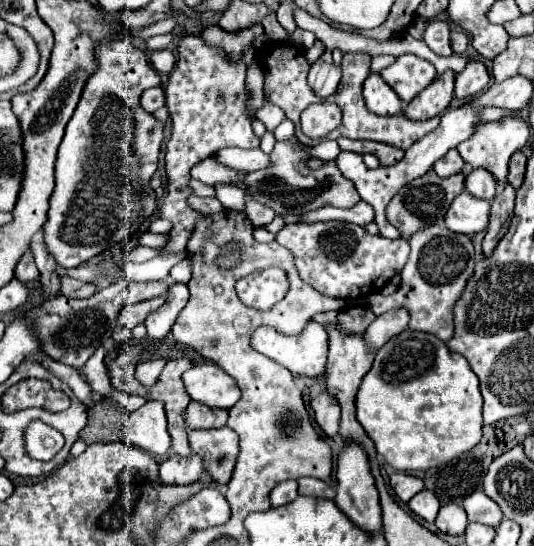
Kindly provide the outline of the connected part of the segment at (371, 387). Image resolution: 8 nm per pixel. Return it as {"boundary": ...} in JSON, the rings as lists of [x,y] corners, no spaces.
{"boundary":[[[406,329],[378,349],[374,365],[364,375],[356,395],[356,417],[374,441],[376,451],[396,471],[426,471],[452,461],[482,439],[482,395],[478,377],[468,361],[452,353],[436,335]]]}

